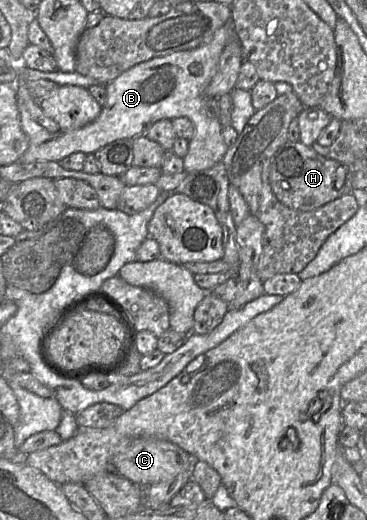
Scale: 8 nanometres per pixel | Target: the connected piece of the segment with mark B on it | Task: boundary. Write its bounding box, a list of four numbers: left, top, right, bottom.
[16,21,232,173]

